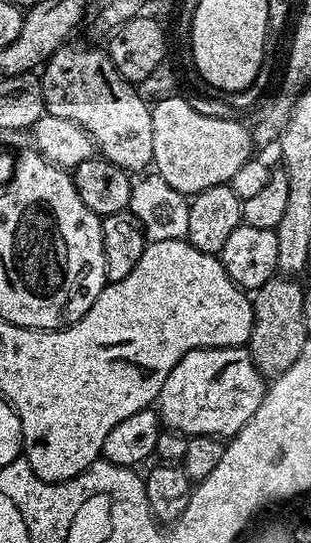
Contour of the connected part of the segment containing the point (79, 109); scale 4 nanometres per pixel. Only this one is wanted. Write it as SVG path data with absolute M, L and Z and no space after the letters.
M71 46L58 47L42 68L43 105L46 114L53 117L65 117L65 121L77 121L81 129L90 133L96 152L113 165L120 167L122 171L139 173L150 168L153 157L153 117L149 103L135 92L138 91L136 84L121 77L121 73L113 65L106 50L99 48L98 51L95 47Z

